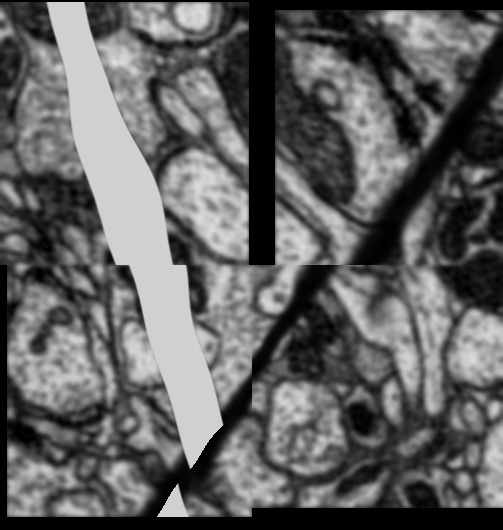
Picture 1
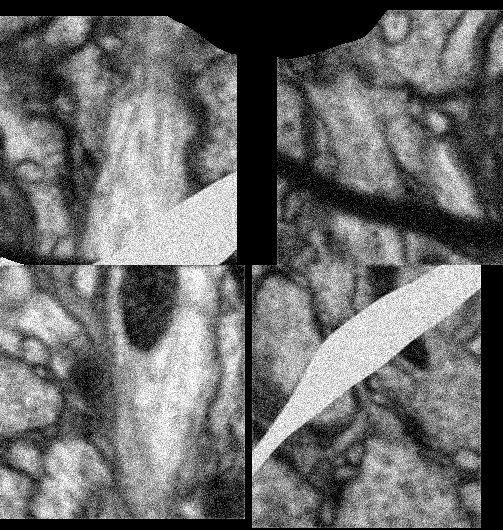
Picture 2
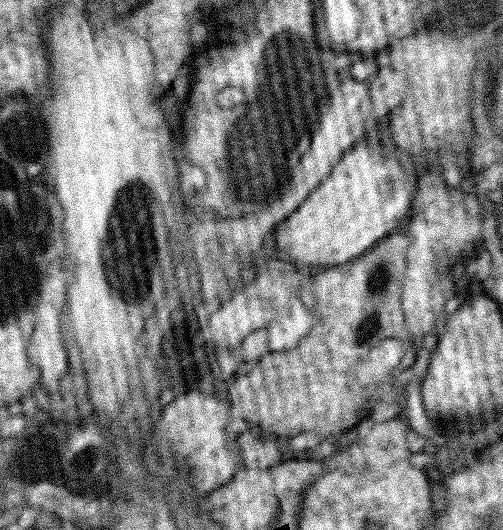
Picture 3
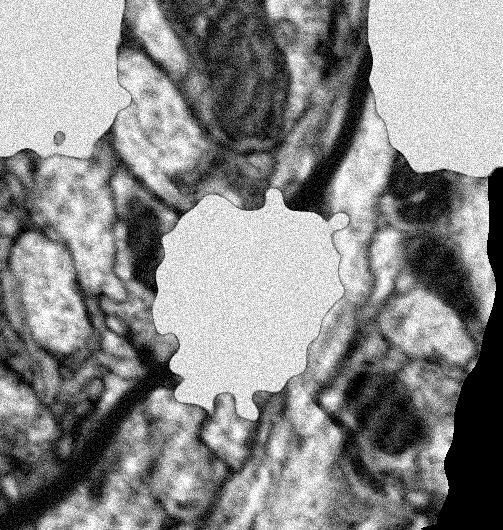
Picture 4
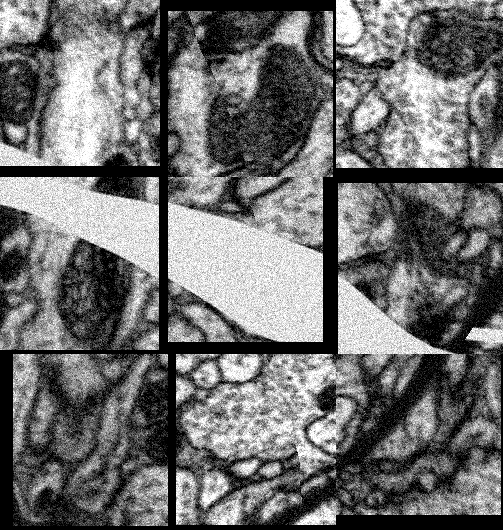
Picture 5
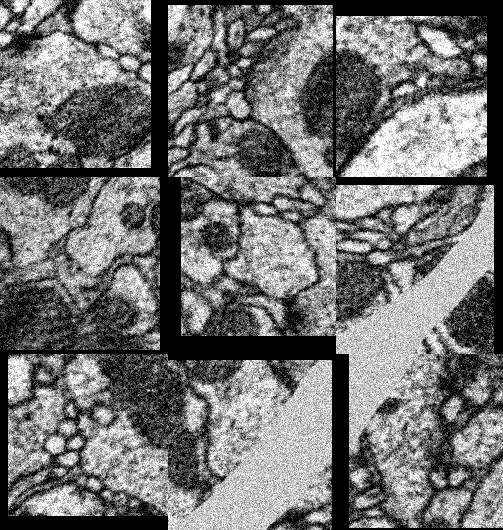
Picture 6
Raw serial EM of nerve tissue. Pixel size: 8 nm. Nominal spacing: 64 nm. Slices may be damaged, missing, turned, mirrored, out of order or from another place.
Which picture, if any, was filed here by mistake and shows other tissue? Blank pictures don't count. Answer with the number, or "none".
6

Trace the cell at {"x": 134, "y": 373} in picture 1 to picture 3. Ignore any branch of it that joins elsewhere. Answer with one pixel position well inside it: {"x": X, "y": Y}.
{"x": 387, "y": 354}

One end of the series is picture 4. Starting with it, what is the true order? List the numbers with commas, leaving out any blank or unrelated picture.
4, 2, 3, 5, 1

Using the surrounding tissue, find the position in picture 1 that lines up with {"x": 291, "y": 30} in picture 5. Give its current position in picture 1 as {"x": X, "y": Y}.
{"x": 240, "y": 7}

